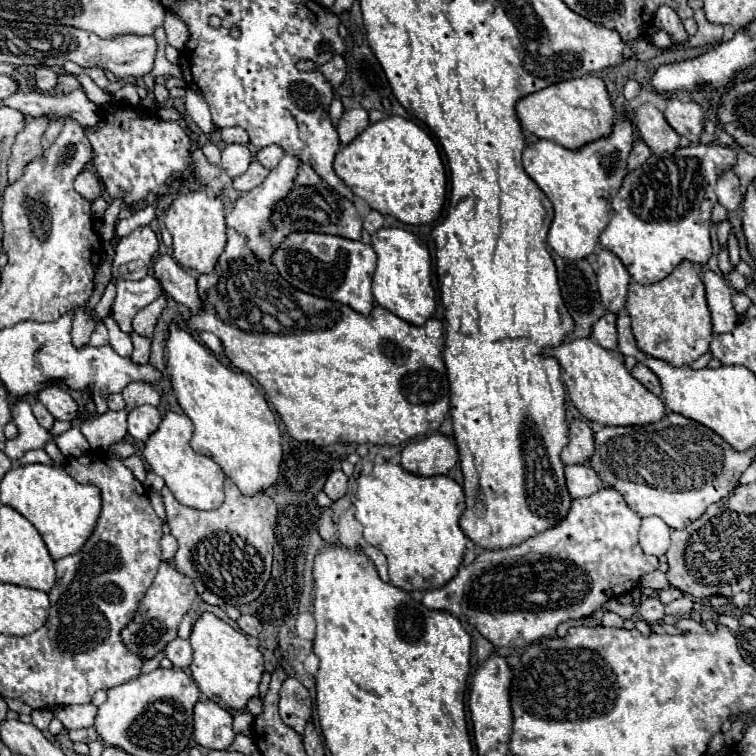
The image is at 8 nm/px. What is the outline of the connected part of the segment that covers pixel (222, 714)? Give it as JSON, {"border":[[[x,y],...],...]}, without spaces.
{"border":[[[217,702],[195,704],[195,740],[209,750],[227,750],[235,738],[233,716]]]}

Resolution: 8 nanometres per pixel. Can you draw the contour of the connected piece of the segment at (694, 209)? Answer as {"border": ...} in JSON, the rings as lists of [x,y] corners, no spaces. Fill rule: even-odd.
{"border":[[[695,144],[695,146],[677,148],[675,152],[653,154],[643,166],[631,170],[625,176],[621,190],[611,202],[615,214],[601,232],[599,244],[605,250],[613,252],[623,262],[631,278],[639,284],[655,284],[667,278],[681,260],[705,264],[711,256],[711,240],[709,240],[711,210],[717,204],[713,188],[719,174],[731,170],[735,162],[737,162],[737,152],[721,144]]]}

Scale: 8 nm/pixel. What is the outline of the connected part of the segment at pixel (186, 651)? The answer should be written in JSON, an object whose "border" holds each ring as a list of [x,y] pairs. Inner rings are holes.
{"border":[[[181,638],[171,640],[165,648],[165,654],[177,668],[187,668],[193,660],[193,650],[191,650],[189,640],[181,640]]]}

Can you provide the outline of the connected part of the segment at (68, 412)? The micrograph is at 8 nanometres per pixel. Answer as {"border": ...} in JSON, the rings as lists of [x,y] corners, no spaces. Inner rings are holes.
{"border":[[[47,386],[37,394],[37,400],[43,402],[57,420],[75,420],[81,414],[77,400],[59,386]]]}

